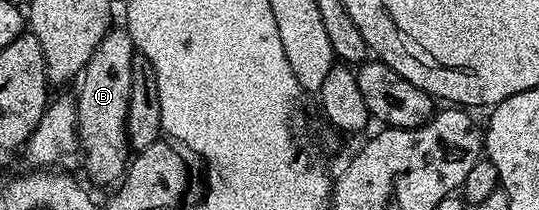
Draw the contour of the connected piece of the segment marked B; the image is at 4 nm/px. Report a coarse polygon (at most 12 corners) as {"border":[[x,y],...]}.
{"border":[[111,27],[77,78],[86,173],[117,182],[126,139],[129,31]]}

